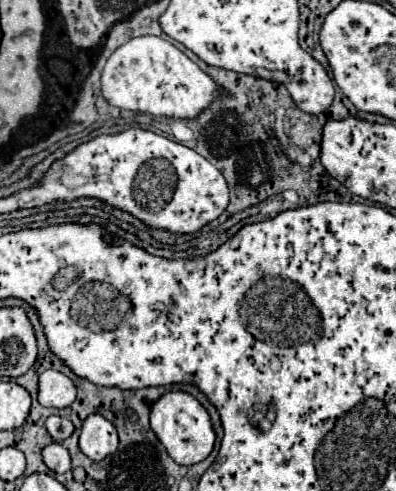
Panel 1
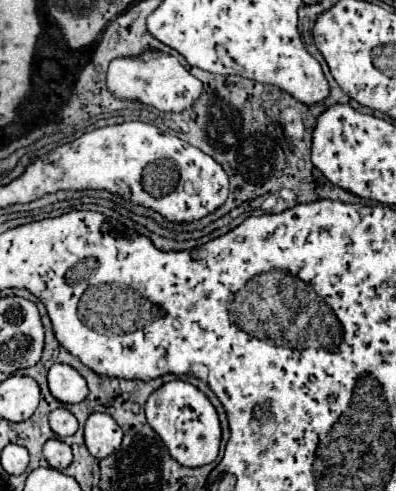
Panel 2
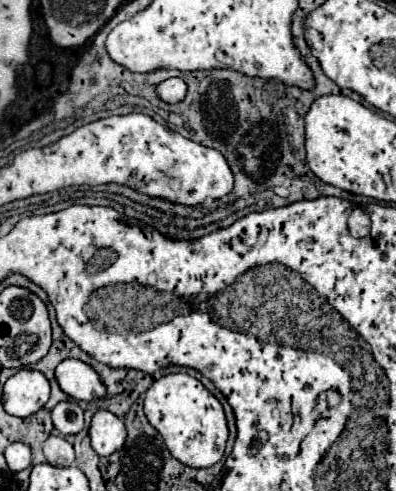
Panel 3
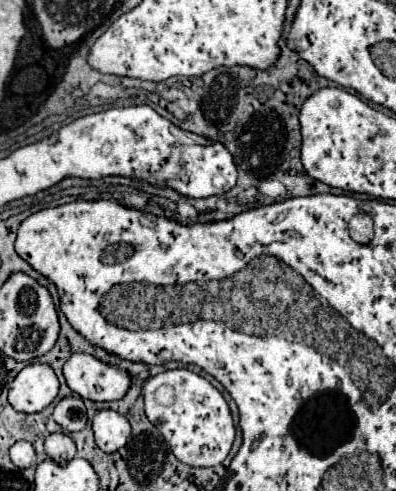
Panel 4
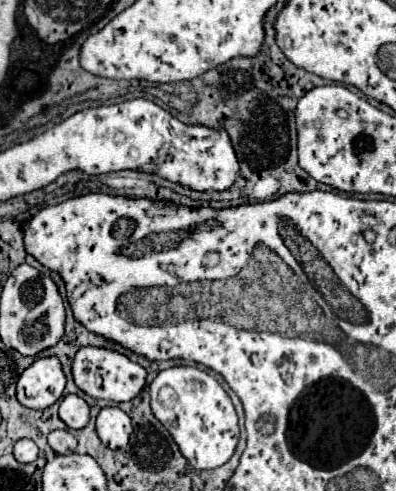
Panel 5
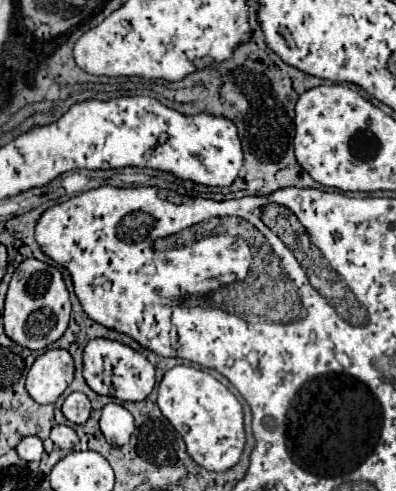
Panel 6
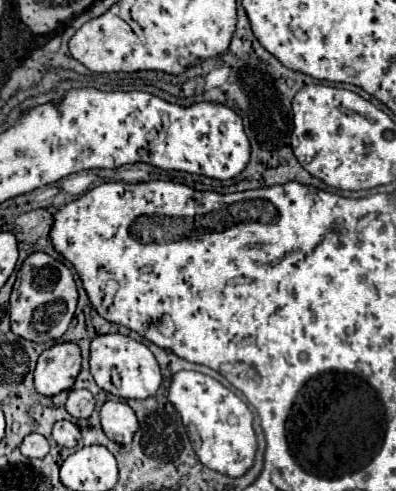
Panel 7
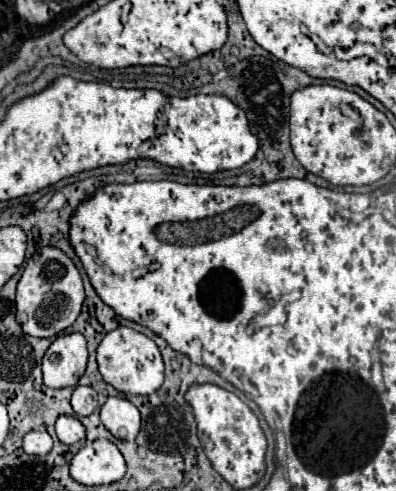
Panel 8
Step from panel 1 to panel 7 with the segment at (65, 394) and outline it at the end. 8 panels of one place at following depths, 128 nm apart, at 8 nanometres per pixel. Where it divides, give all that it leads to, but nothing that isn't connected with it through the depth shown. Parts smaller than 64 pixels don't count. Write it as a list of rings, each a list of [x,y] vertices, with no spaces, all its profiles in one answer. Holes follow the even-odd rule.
[[[108,334],[108,336],[96,336],[92,340],[90,346],[90,372],[96,380],[96,384],[114,394],[114,396],[122,396],[126,400],[130,398],[148,398],[154,396],[156,390],[162,384],[162,374],[160,374],[160,366],[154,358],[154,354],[150,352],[150,348],[130,336],[124,334]]]

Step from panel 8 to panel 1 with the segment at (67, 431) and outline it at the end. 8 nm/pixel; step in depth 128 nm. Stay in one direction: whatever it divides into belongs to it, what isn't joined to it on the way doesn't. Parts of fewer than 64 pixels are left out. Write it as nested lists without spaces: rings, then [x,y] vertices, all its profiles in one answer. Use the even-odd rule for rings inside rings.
[[[60,442],[48,444],[48,446],[42,450],[42,458],[44,458],[44,464],[46,464],[52,472],[64,474],[64,472],[70,470],[70,454],[68,454],[66,446],[60,444]]]

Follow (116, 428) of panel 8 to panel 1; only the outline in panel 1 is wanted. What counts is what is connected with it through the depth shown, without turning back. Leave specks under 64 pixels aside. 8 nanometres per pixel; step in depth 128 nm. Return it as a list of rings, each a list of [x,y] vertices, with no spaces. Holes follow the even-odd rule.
[[[96,414],[88,416],[80,432],[80,450],[88,458],[98,462],[108,454],[116,452],[116,448],[118,448],[116,426],[104,416],[96,416]]]

